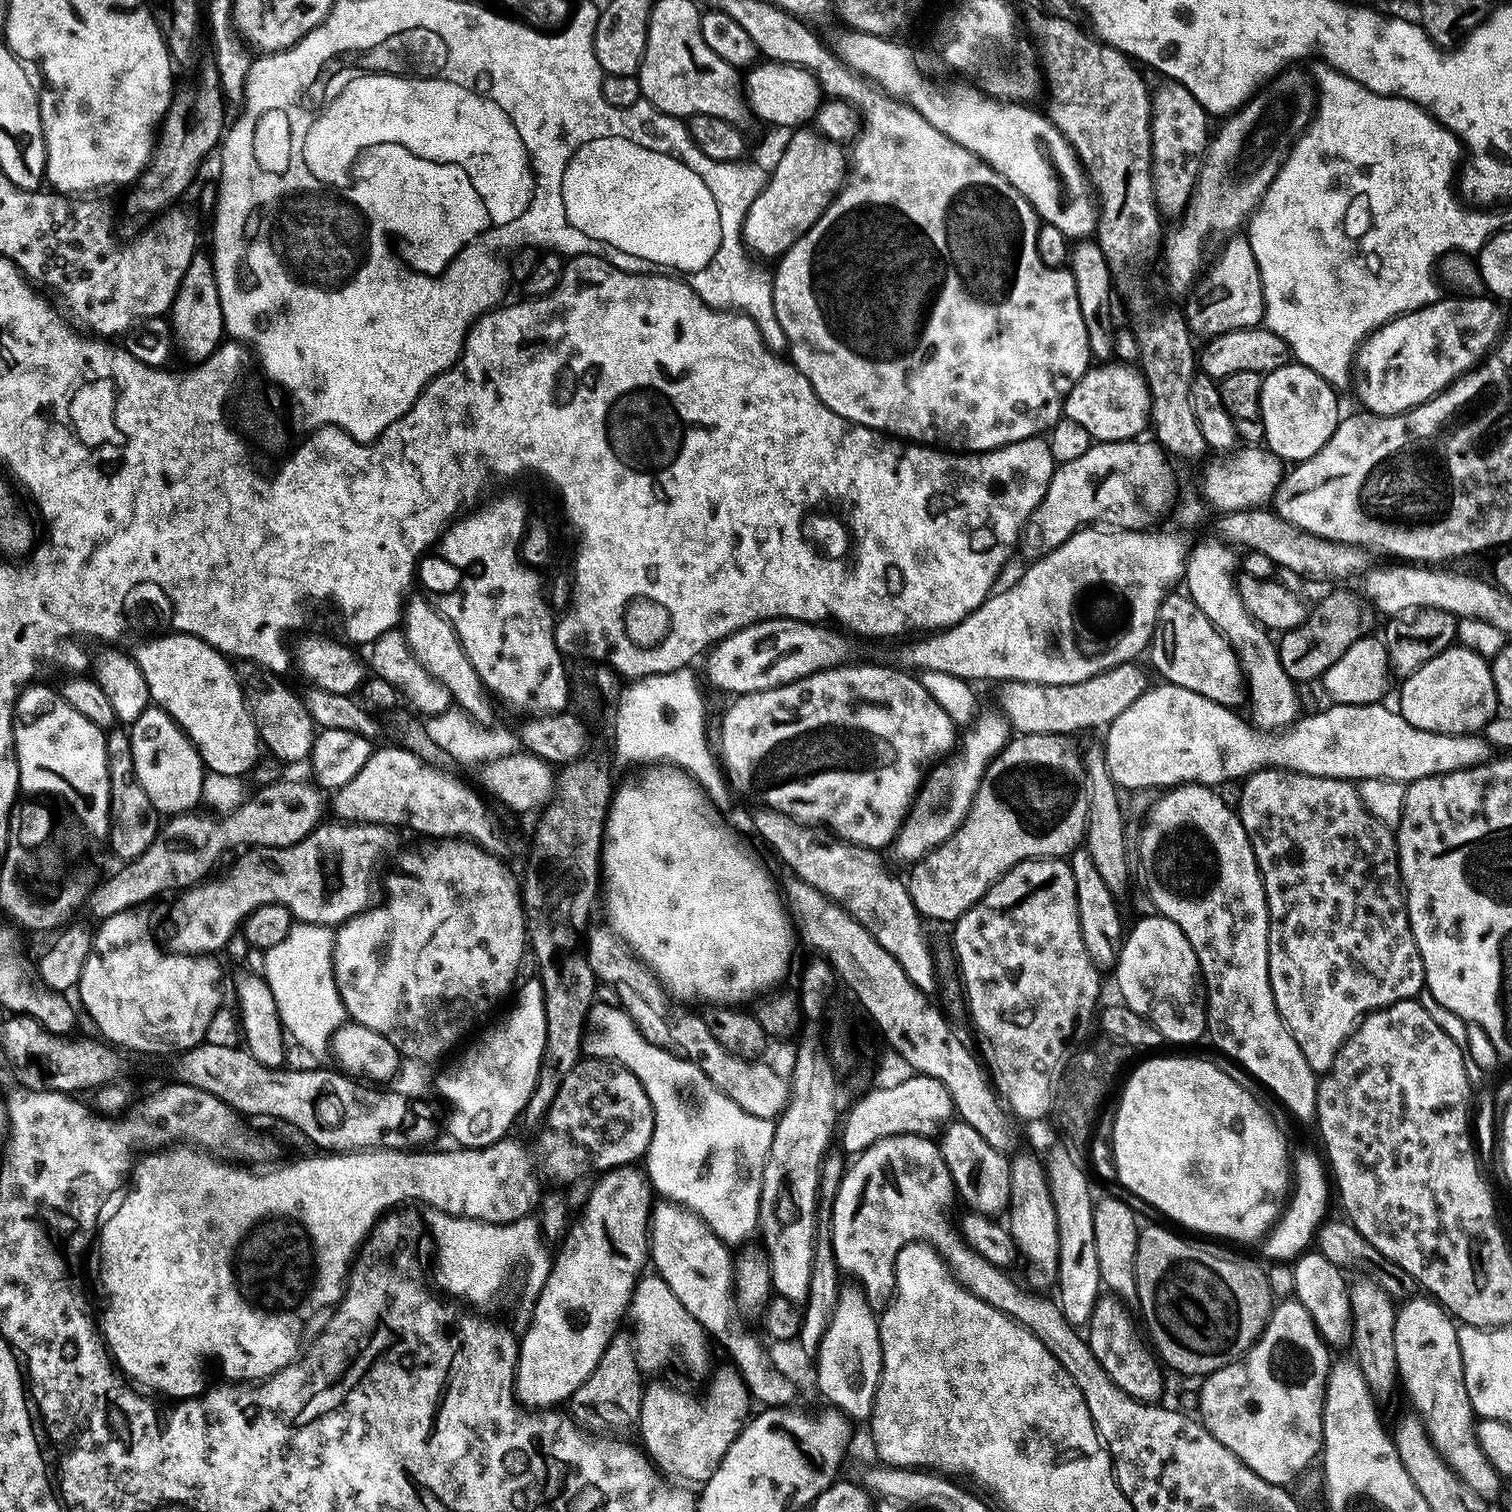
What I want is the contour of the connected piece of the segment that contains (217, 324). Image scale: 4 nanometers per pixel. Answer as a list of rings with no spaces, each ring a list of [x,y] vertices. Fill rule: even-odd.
[[[198,250],[191,259],[180,288],[176,291],[175,300],[169,308],[168,321],[175,349],[181,351],[192,364],[205,360],[220,346],[225,333],[224,319],[212,259],[207,251]]]

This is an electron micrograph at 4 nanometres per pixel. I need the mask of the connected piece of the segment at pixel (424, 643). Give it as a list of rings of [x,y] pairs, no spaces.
[[[419,595],[407,597],[402,613],[402,631],[414,658],[418,658],[424,669],[435,680],[442,682],[446,690],[450,690],[457,709],[467,712],[480,725],[491,725],[492,704],[488,701],[489,693],[480,675],[474,670],[470,658],[466,658],[466,650],[460,645],[452,624],[437,610],[435,603],[427,595]]]

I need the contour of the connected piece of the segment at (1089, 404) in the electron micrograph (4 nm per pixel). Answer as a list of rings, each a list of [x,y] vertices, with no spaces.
[[[1115,362],[1116,364],[1104,364],[1101,368],[1096,368],[1096,366],[1089,367],[1088,372],[1083,378],[1078,381],[1074,387],[1070,390],[1070,394],[1064,399],[1064,411],[1063,415],[1067,417],[1069,420],[1073,420],[1074,422],[1078,422],[1078,426],[1082,426],[1087,430],[1088,433],[1091,434],[1093,441],[1103,442],[1105,444],[1113,444],[1114,442],[1118,442],[1119,440],[1135,440],[1137,438],[1143,437],[1143,432],[1146,433],[1150,428],[1150,417],[1153,415],[1154,401],[1152,395],[1148,393],[1148,383],[1144,381],[1143,375],[1131,363],[1128,362]]]

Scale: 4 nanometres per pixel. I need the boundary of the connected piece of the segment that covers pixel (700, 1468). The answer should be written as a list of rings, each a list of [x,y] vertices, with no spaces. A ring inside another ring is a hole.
[[[727,1367],[717,1370],[716,1380],[709,1382],[704,1400],[692,1400],[690,1393],[679,1392],[668,1384],[649,1383],[645,1387],[638,1433],[640,1432],[641,1438],[644,1439],[643,1447],[647,1455],[661,1469],[664,1467],[665,1473],[673,1472],[674,1475],[685,1476],[688,1480],[706,1482],[722,1462],[726,1450],[736,1440],[736,1435],[744,1428],[750,1416],[747,1404],[750,1393],[739,1371],[735,1367]],[[728,1389],[737,1389],[734,1398],[736,1404],[732,1400],[726,1401],[717,1408],[717,1415],[714,1413],[713,1404],[716,1400],[715,1395],[718,1390]]]

